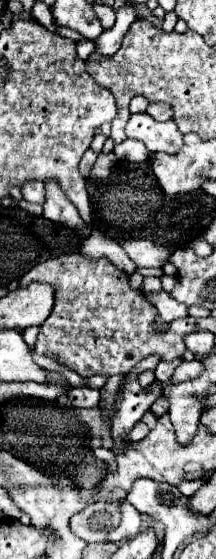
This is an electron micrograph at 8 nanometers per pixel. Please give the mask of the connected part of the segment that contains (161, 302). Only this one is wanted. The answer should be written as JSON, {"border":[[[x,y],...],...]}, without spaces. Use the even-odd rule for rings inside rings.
{"border":[[[141,290],[143,296],[147,300],[151,300],[151,304],[157,308],[157,318],[153,322],[155,328],[167,328],[173,320],[181,318],[181,316],[187,316],[187,306],[177,302],[177,300],[171,300],[171,296],[165,292],[165,290],[159,290],[159,292],[149,292],[149,290]]]}

